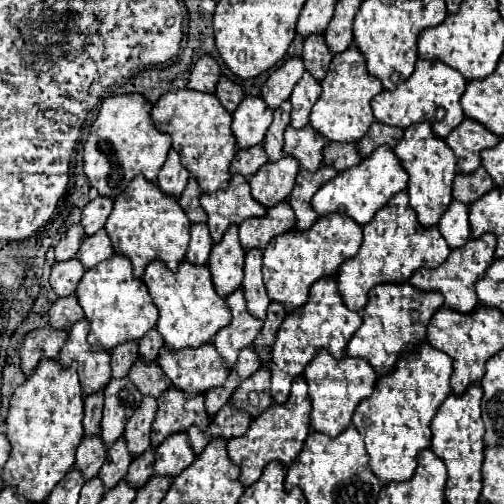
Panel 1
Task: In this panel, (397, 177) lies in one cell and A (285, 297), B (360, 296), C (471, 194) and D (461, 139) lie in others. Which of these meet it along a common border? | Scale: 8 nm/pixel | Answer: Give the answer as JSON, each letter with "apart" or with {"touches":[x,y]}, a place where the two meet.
{"A":{"touches":[345,214]},"B":{"touches":[384,206]},"C":"apart","D":"apart"}

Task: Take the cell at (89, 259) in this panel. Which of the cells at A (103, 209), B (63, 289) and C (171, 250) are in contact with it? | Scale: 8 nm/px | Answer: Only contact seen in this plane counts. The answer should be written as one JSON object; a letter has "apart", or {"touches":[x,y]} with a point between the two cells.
{"A":{"touches":[95,233]},"B":{"touches":[80,263]},"C":{"touches":[109,239]}}

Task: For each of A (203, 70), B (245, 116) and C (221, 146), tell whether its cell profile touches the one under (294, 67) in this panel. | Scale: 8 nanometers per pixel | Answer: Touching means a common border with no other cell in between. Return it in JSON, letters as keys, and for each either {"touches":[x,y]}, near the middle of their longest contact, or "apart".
{"A":"apart","B":{"touches":[266,103]},"C":"apart"}

